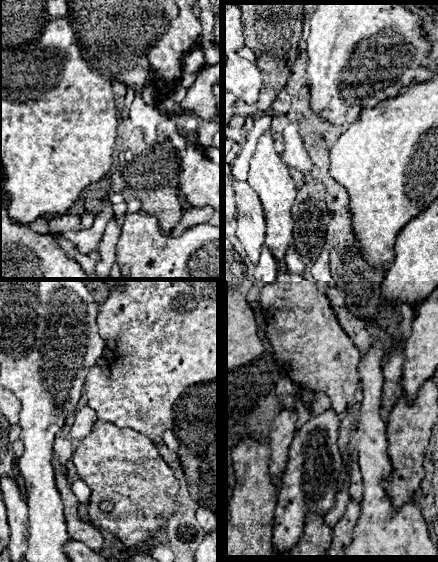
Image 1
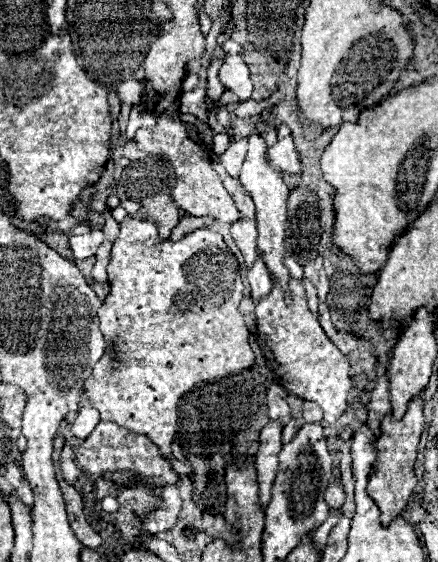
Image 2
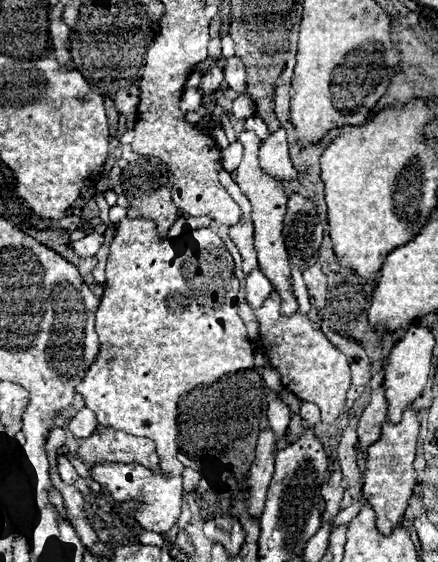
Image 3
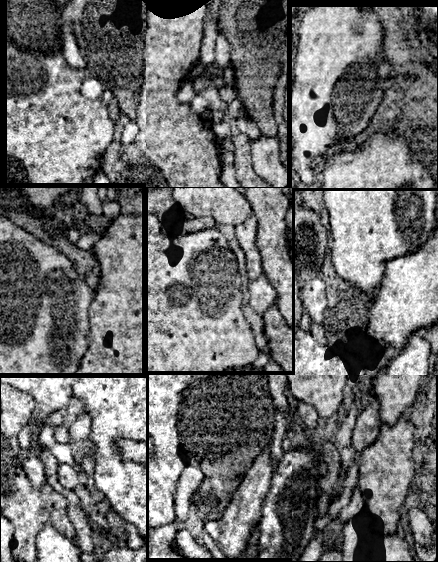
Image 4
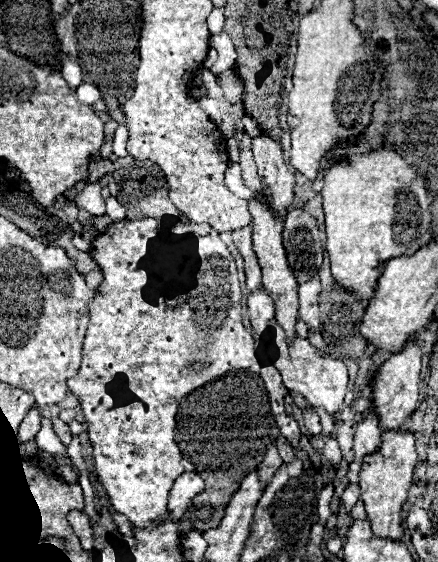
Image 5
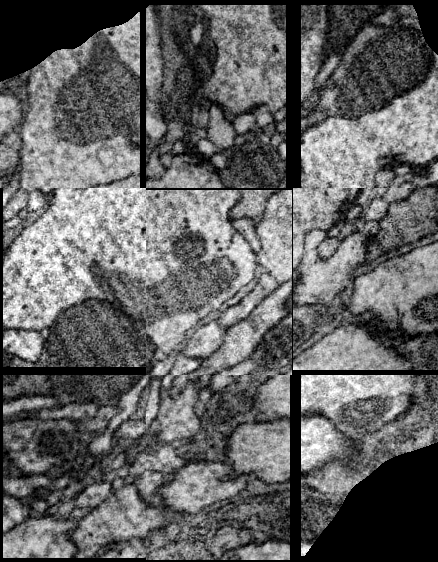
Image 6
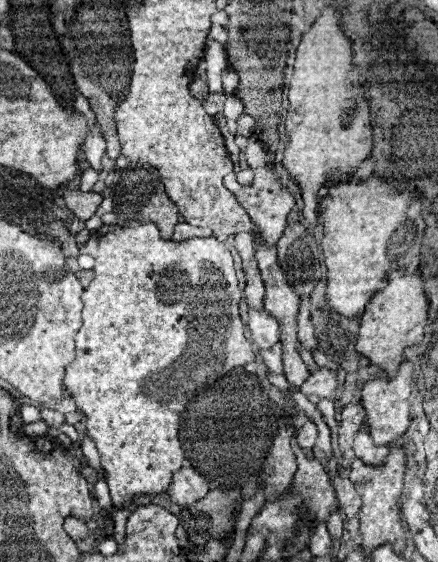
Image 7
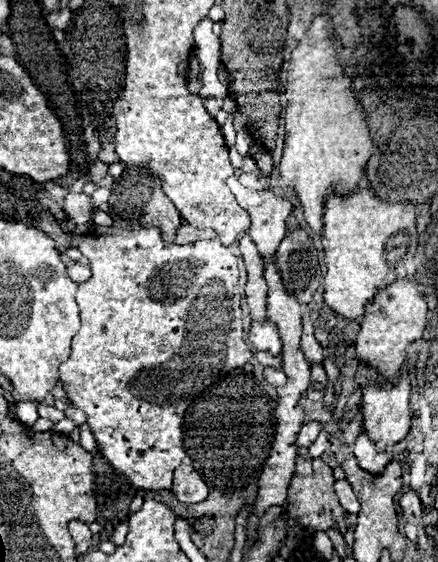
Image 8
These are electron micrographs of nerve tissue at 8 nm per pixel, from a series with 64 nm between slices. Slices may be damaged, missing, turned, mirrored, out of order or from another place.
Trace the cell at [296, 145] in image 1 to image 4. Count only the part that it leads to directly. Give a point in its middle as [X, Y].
[266, 151]

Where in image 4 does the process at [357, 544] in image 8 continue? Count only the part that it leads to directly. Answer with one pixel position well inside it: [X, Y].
[387, 468]

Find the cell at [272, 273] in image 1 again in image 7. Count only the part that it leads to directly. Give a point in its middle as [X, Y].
[265, 330]

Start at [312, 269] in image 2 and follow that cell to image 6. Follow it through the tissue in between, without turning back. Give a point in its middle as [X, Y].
[222, 378]

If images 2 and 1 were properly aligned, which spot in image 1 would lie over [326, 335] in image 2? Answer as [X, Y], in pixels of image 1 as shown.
[335, 327]

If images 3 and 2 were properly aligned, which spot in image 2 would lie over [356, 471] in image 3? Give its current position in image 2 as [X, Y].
[357, 470]

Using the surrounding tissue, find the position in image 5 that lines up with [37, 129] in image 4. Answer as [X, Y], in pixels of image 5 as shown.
[31, 134]

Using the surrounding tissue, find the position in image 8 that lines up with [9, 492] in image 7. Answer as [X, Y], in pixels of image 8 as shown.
[13, 491]

